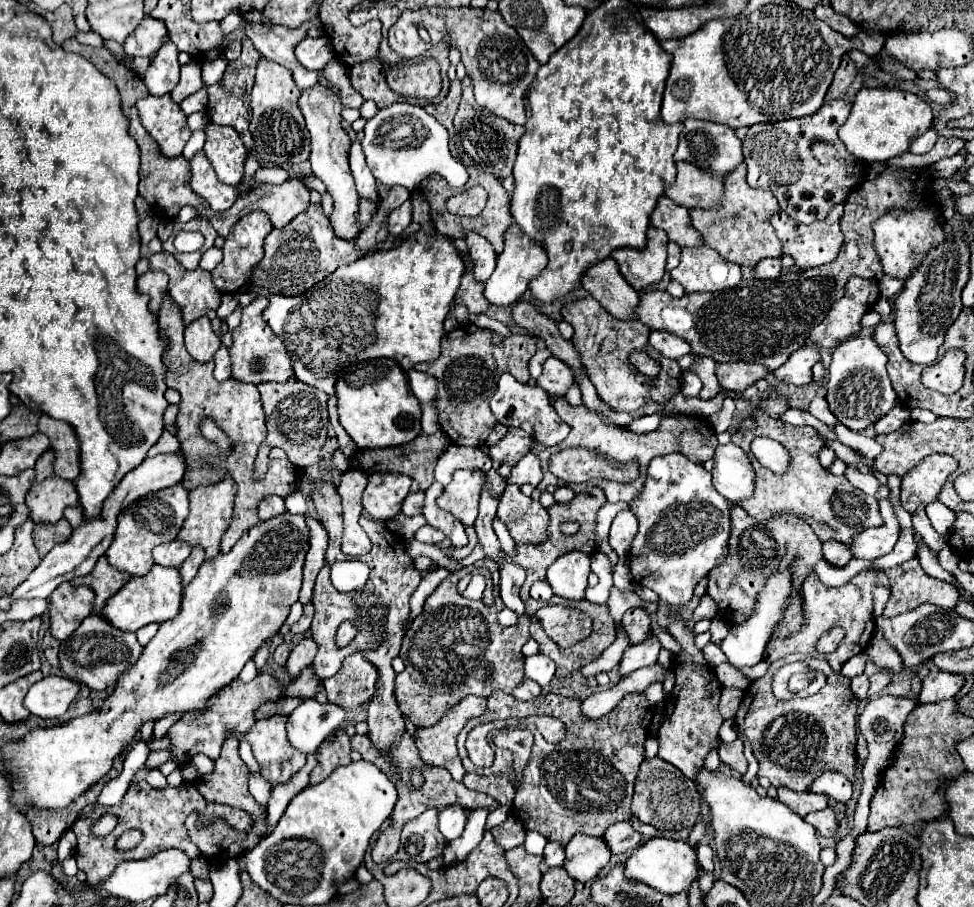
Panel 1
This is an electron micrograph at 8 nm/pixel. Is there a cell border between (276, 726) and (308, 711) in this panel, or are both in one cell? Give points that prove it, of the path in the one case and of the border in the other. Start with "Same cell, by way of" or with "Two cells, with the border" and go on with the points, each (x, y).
Two cells, with the border (287, 716), (287, 736), (290, 740), (290, 743), (296, 749), (302, 751), (302, 753), (307, 754)

